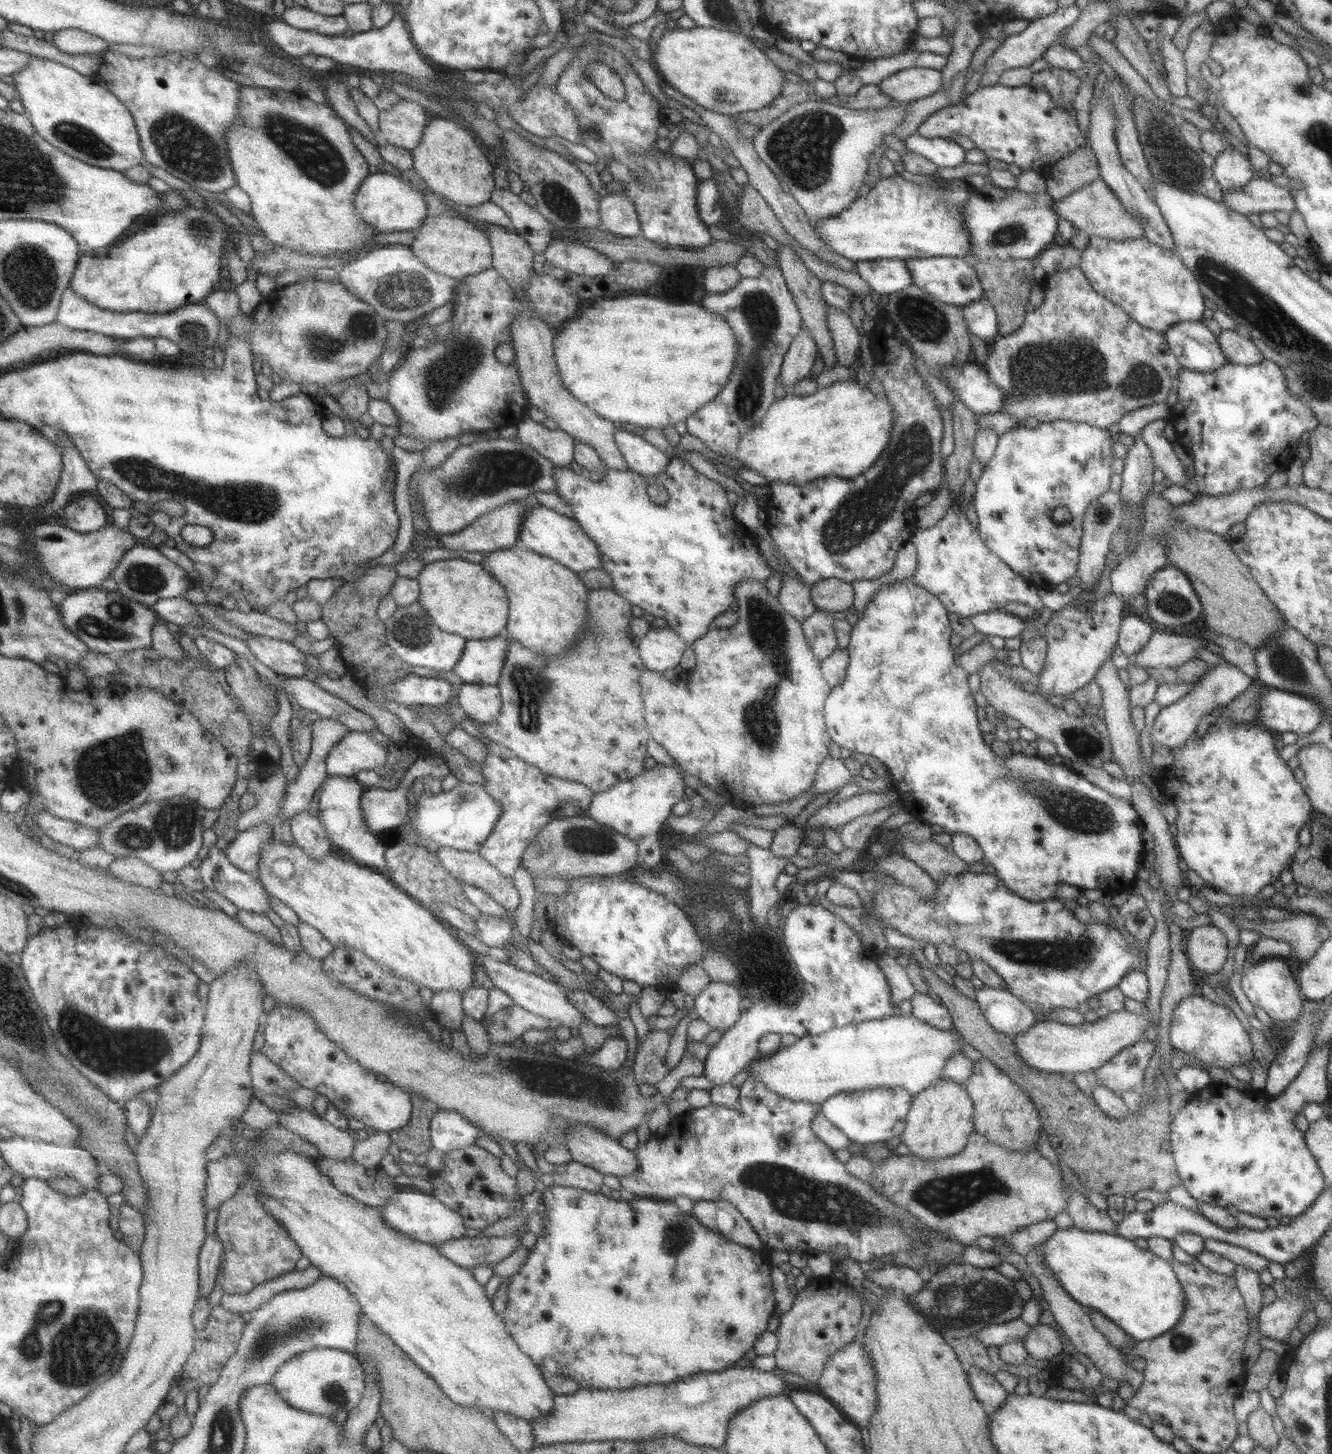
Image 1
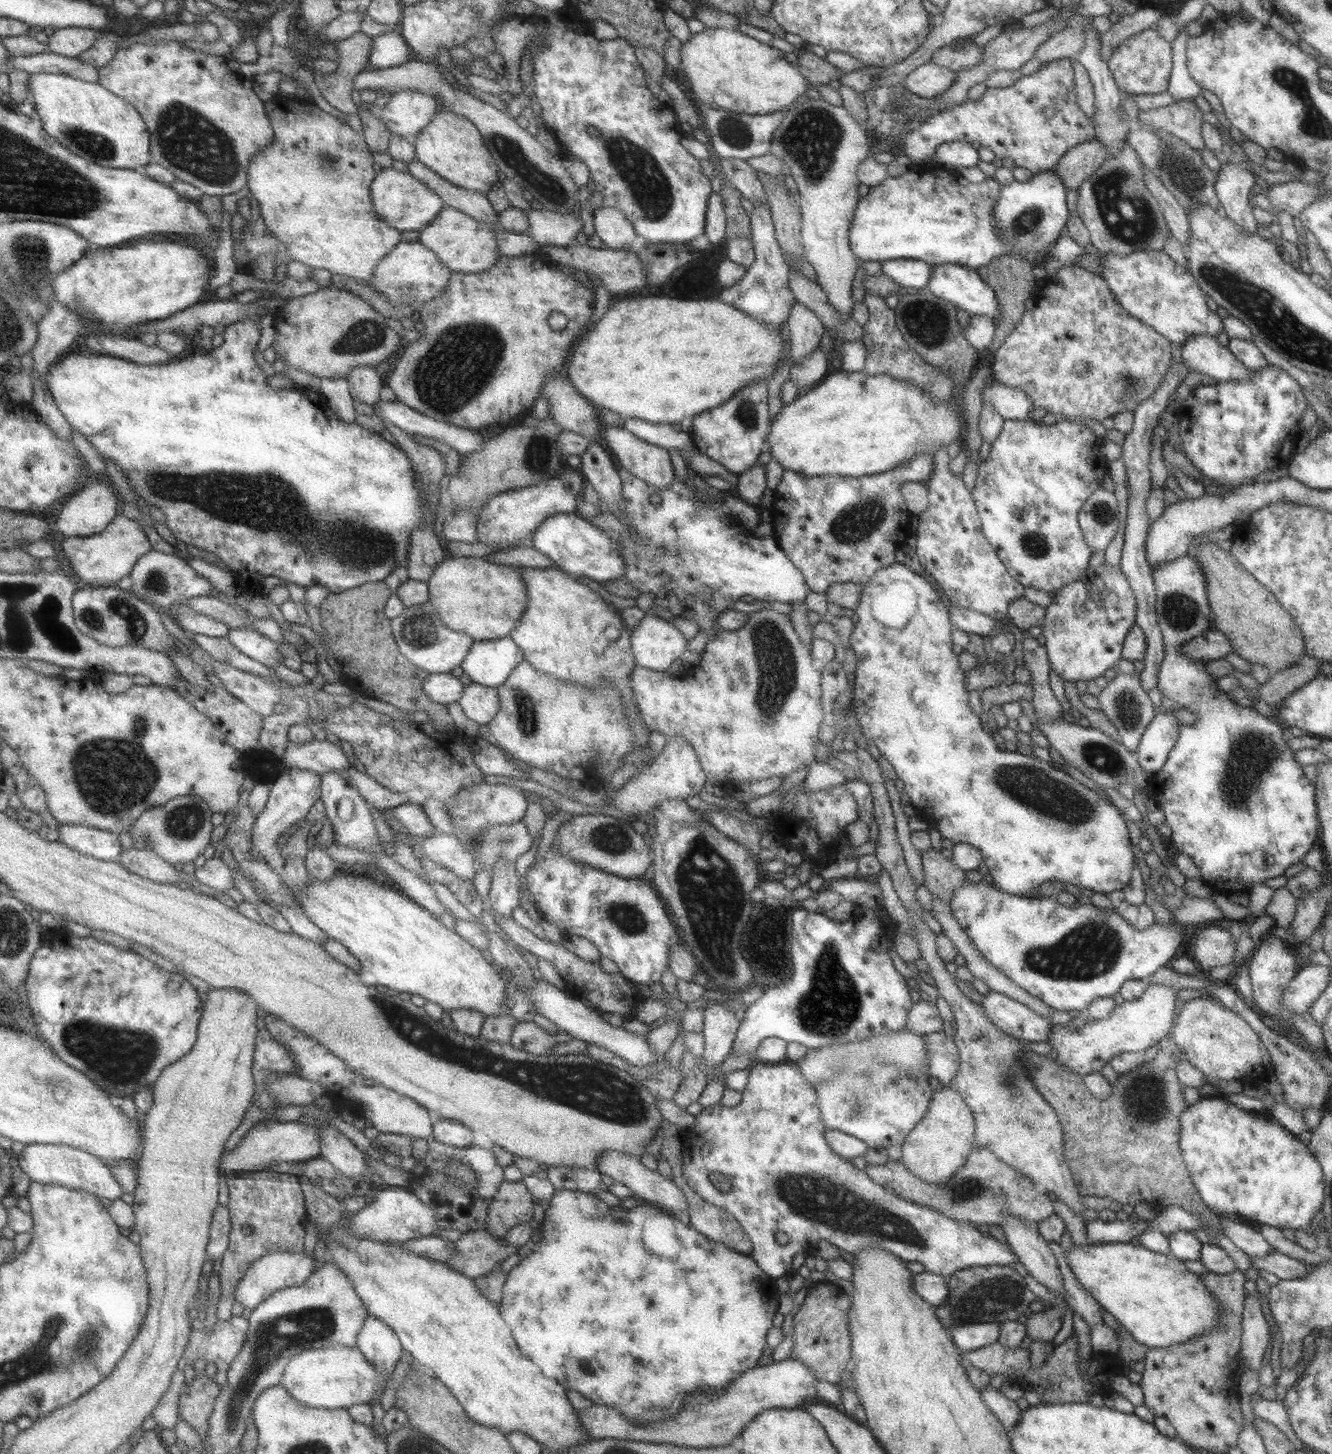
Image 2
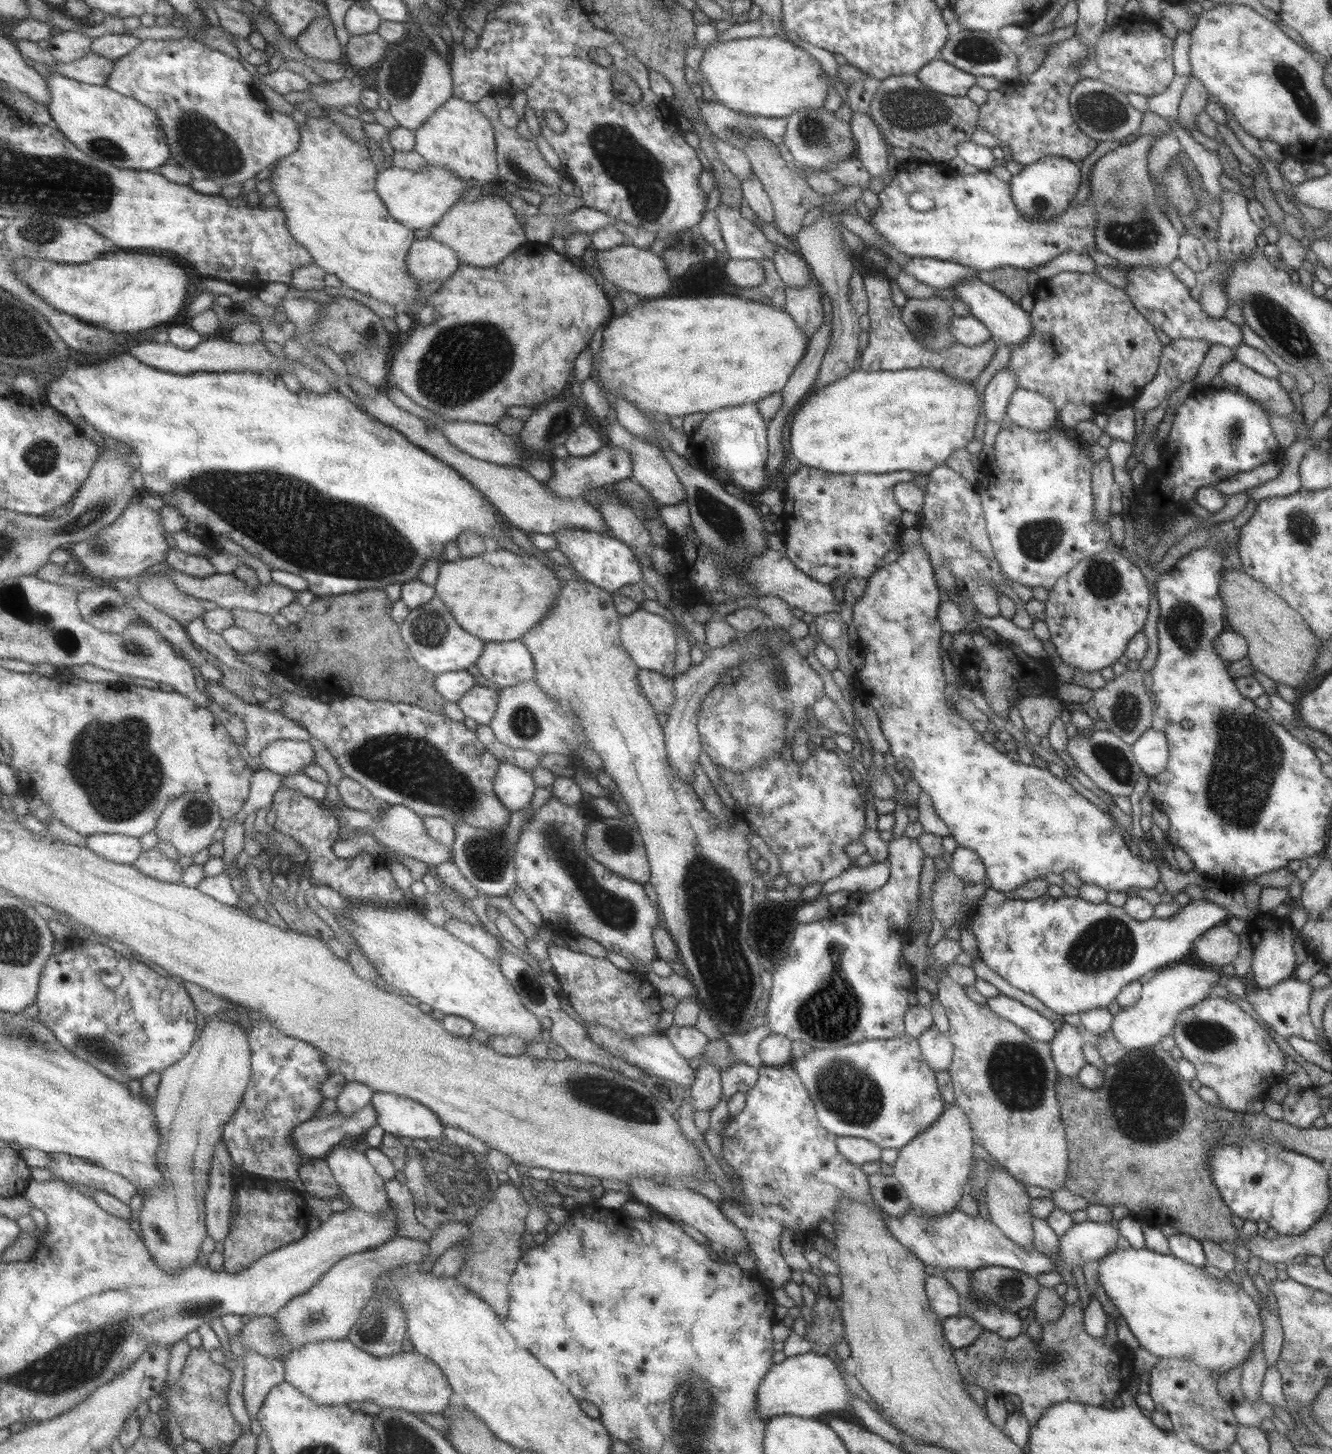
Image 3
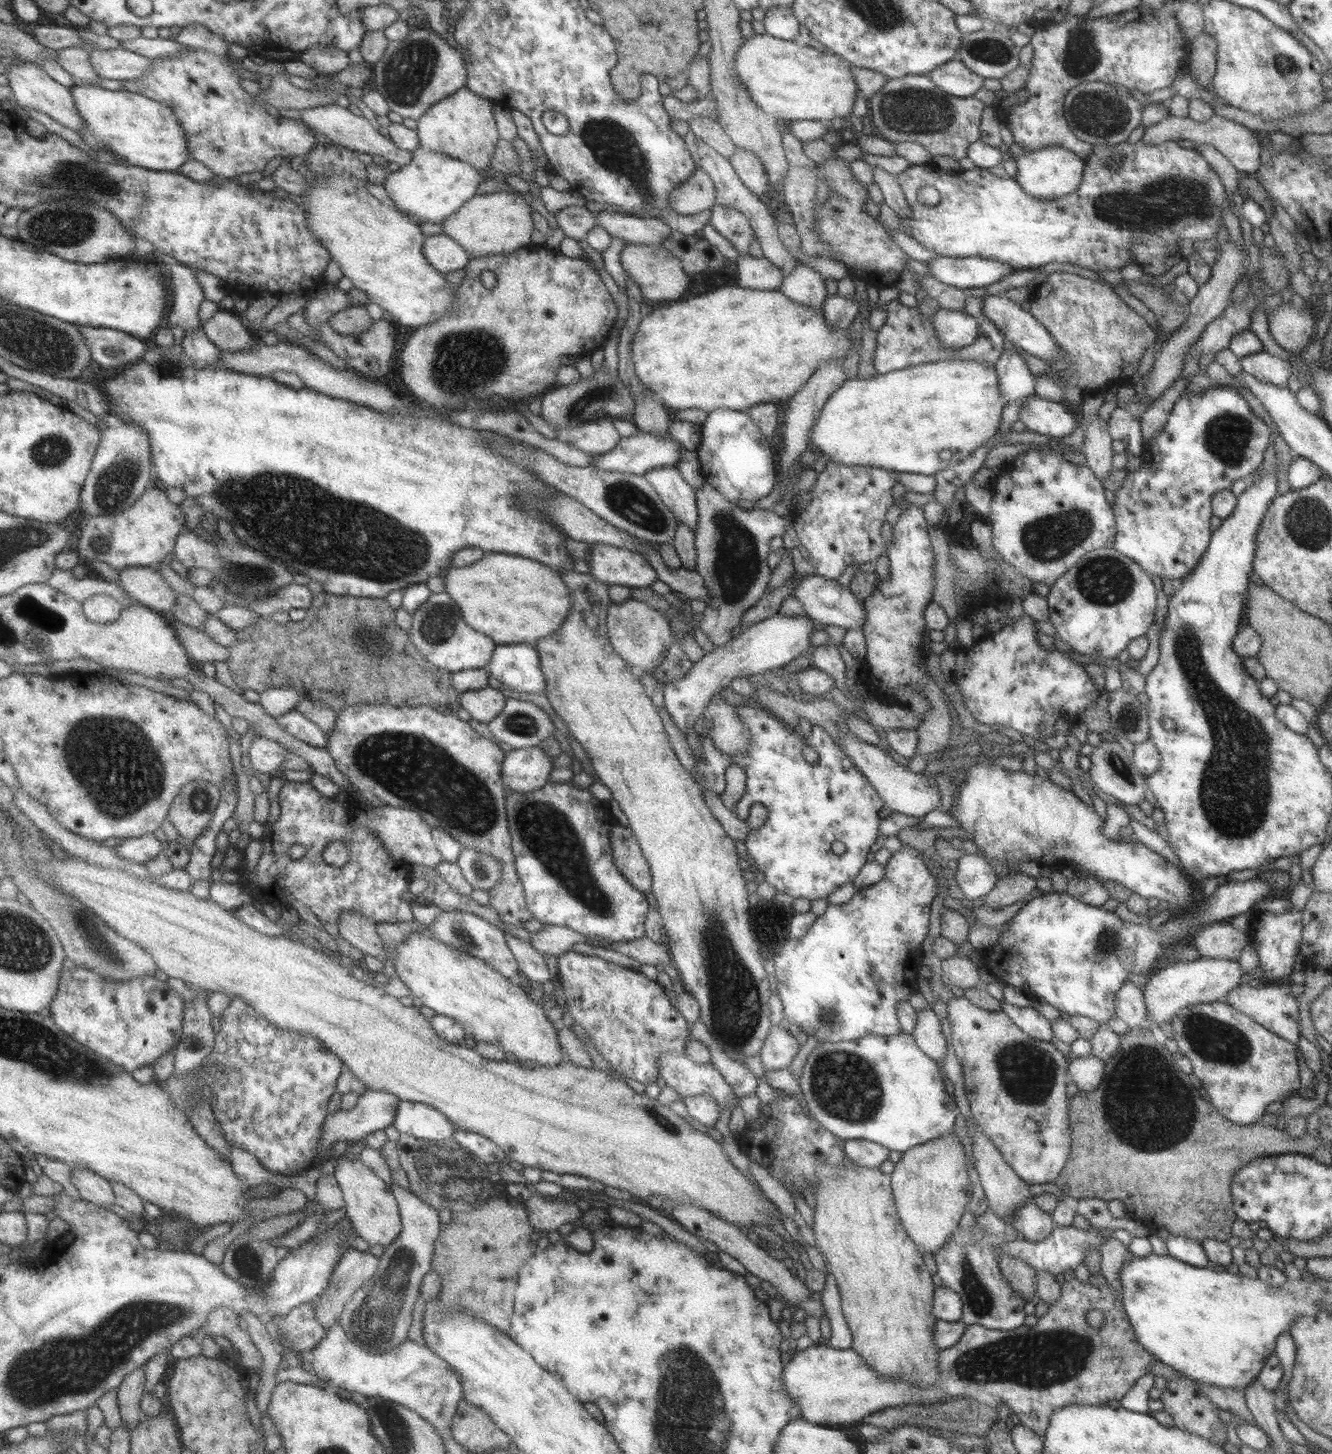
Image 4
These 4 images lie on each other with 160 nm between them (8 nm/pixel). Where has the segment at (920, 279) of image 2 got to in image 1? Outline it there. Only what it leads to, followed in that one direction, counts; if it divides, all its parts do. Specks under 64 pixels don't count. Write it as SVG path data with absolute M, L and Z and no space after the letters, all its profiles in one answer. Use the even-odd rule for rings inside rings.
M877 259L855 261L854 271L862 278L870 290L883 297L912 284L904 261L901 259Z

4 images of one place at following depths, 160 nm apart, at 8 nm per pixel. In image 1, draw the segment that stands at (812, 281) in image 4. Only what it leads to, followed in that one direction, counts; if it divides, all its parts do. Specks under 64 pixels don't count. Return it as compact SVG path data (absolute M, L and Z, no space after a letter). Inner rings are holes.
M802 327L800 333L791 341L783 355L778 375L784 392L790 394L790 388L799 380L810 377L811 366L815 362L816 346L809 333Z

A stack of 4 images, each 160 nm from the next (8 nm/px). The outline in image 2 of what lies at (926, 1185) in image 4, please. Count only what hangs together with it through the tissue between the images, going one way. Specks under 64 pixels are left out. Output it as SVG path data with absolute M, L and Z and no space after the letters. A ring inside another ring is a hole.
M945 1086L929 1100L925 1116L911 1128L900 1144L900 1161L907 1170L921 1182L929 1186L939 1186L949 1182L950 1176L959 1168L969 1154L974 1144L974 1119L969 1107L957 1092Z

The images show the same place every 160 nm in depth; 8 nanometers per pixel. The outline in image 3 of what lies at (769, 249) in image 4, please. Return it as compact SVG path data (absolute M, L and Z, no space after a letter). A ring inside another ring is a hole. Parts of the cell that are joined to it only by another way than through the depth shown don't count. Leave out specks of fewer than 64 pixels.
M774 245L776 251L771 259L777 274L784 282L784 286L794 286L795 288L809 286L813 276L808 264L799 254L787 251L780 245Z

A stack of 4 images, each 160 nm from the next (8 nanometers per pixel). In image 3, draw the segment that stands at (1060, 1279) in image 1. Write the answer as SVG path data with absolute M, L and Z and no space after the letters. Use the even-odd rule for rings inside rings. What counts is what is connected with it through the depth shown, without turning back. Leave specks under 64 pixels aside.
M1145 1247L1112 1250L1097 1261L1097 1280L1105 1296L1123 1316L1139 1346L1160 1359L1191 1359L1194 1365L1220 1375L1236 1364L1242 1365L1248 1350L1258 1340L1263 1340L1259 1308L1255 1307L1239 1283L1218 1279L1206 1273L1203 1267L1187 1264L1171 1253L1159 1254Z

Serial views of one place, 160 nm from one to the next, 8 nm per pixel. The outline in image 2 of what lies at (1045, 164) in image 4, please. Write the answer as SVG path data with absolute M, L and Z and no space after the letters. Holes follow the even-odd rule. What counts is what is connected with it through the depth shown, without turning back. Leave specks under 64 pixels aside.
M1054 170L1037 173L1029 180L1001 186L997 200L992 206L992 220L1001 239L1005 239L1012 249L1011 254L1026 256L1035 250L1048 248L1065 230L1067 217L1067 188L1054 175Z

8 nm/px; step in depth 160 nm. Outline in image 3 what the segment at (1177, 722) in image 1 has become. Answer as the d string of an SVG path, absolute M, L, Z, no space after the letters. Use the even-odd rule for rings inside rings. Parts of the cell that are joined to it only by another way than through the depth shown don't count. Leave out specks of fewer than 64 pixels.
M1149 727L1132 744L1132 753L1142 774L1155 776L1165 770L1168 761L1166 736Z

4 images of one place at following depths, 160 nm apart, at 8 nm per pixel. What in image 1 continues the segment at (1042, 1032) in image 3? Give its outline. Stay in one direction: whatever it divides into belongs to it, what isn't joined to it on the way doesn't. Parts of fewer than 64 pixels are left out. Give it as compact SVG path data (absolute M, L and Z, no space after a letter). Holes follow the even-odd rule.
M983 985L974 999L986 1021L1003 1034L1015 1036L1036 1021L1030 1008L1005 989Z

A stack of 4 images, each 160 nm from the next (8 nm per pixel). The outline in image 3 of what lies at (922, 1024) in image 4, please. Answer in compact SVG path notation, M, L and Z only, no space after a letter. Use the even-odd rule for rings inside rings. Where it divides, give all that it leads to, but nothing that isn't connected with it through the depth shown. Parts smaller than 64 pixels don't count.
M932 1024L916 1039L923 1061L931 1071L941 1072L949 1069L953 1048L946 1033L939 1033L937 1027Z

